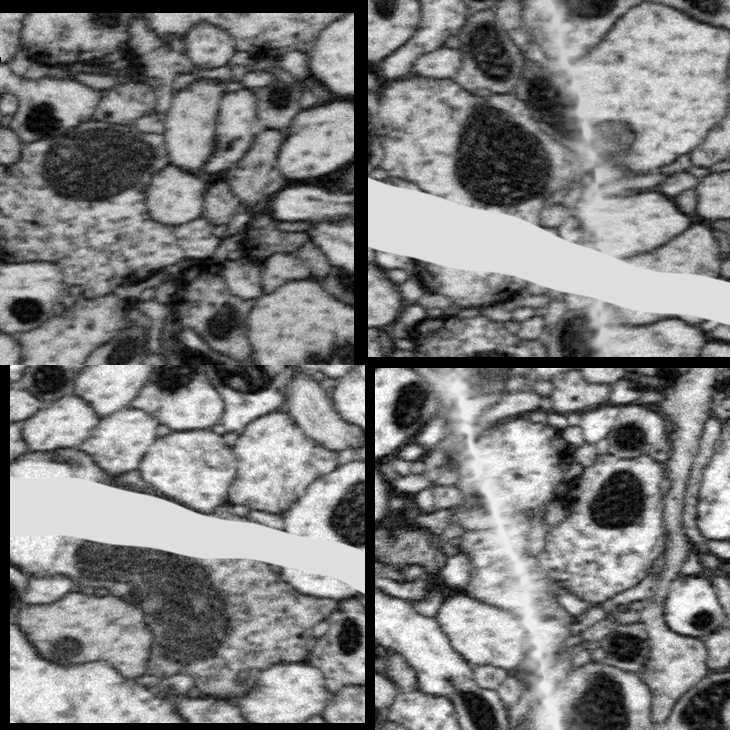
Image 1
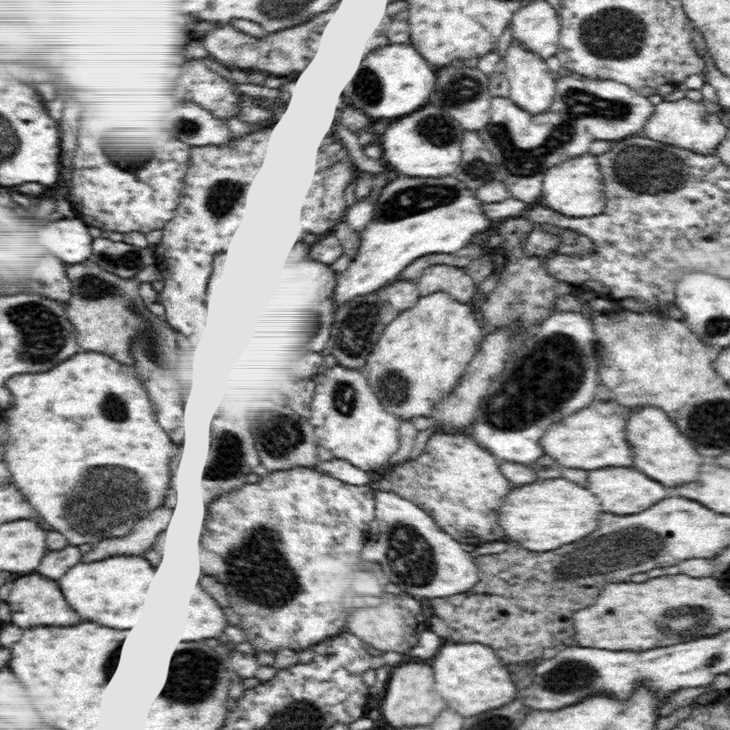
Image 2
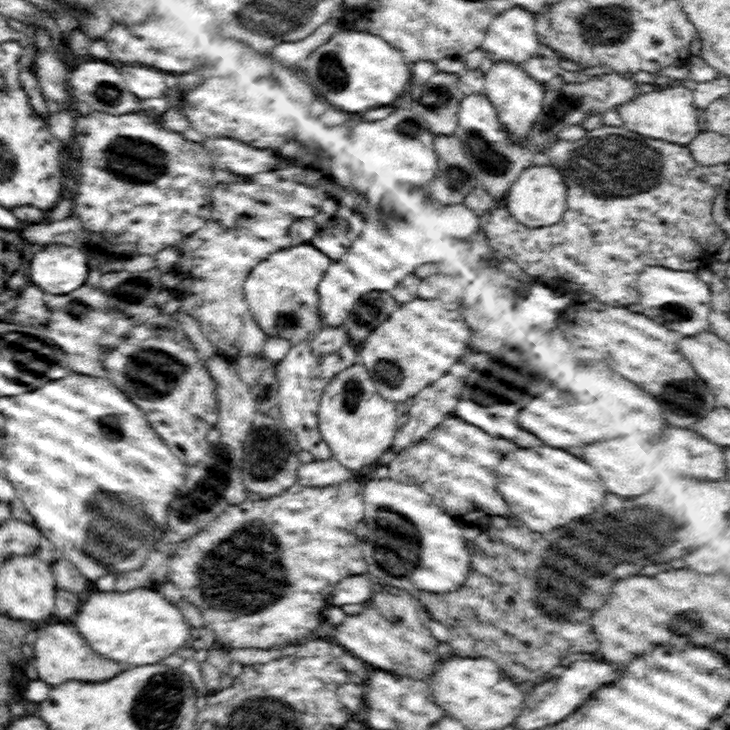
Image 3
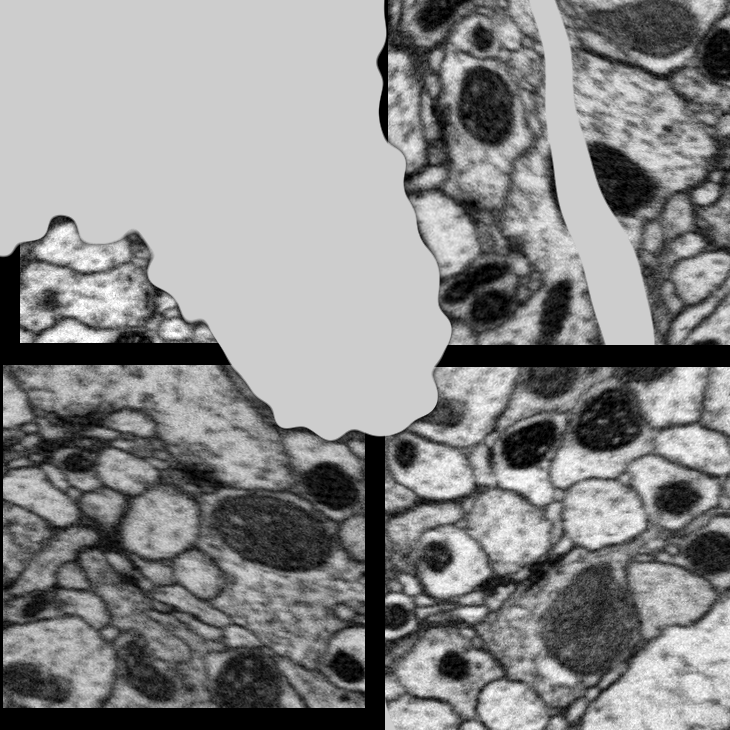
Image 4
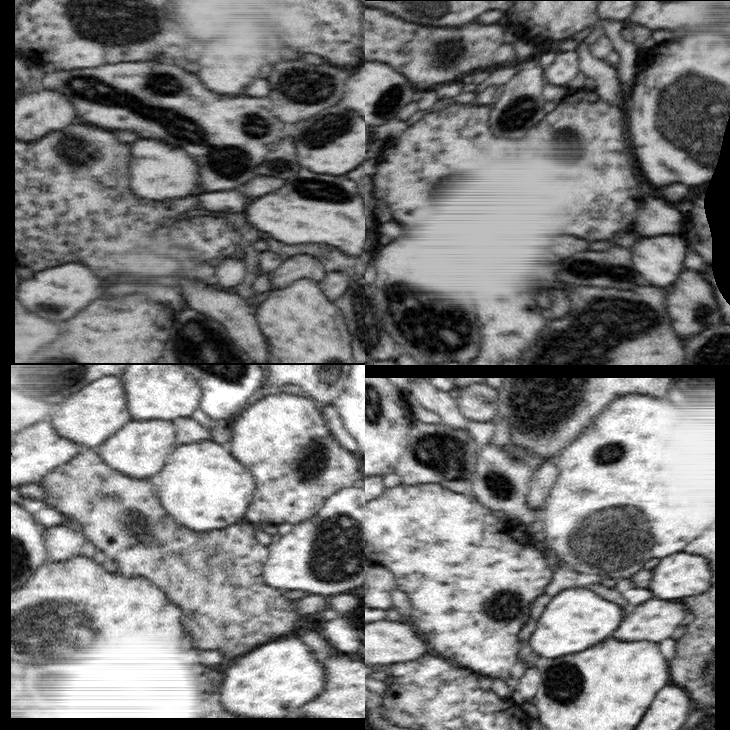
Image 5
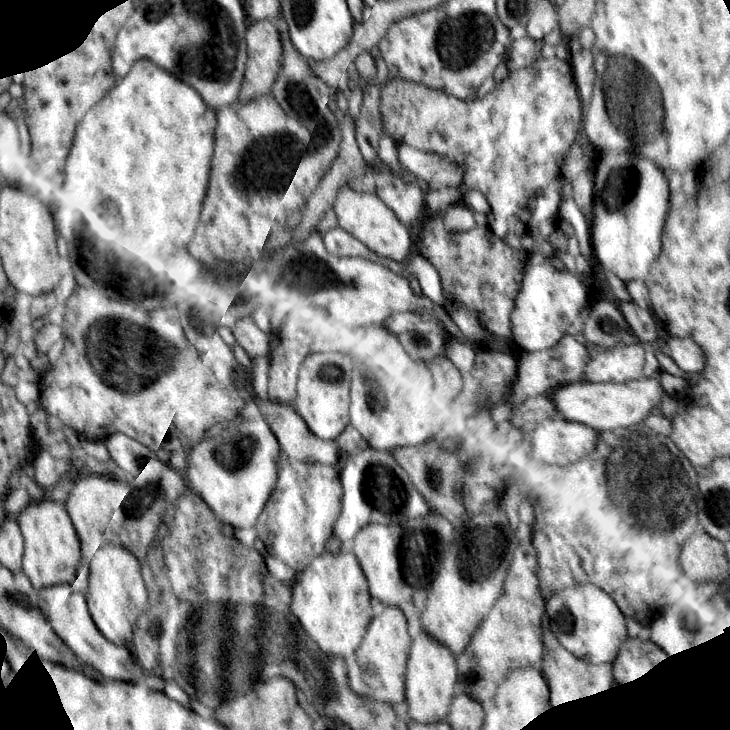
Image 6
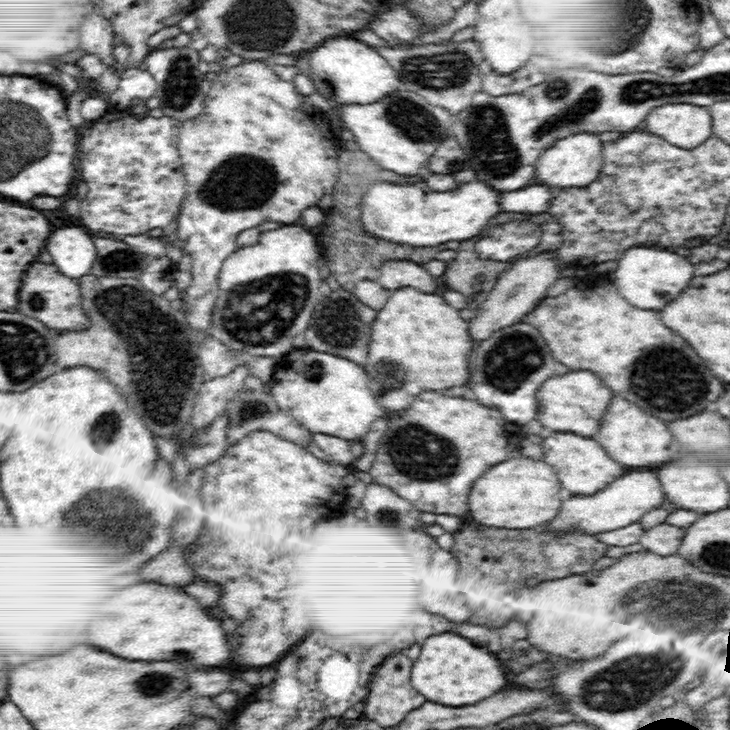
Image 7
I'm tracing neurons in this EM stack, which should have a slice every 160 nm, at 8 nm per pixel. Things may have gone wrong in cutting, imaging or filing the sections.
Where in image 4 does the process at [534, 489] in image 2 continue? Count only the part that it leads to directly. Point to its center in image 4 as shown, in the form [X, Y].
[598, 515]

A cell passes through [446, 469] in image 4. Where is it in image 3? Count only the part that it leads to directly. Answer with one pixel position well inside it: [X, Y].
[361, 430]

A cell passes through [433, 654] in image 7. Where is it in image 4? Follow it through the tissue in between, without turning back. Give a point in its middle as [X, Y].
[510, 709]

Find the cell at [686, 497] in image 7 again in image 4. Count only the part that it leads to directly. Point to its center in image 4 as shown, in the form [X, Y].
[703, 450]

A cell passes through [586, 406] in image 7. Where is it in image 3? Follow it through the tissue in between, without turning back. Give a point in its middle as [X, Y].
[566, 416]

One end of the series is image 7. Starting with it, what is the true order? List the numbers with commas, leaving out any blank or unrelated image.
7, 5, 2, 3, 1, 6, 4

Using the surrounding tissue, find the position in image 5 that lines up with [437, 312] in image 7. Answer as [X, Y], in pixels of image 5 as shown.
[276, 301]

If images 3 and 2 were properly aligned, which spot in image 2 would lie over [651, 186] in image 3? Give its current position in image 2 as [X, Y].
[680, 195]

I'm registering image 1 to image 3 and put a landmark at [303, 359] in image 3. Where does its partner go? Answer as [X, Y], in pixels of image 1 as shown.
[455, 697]

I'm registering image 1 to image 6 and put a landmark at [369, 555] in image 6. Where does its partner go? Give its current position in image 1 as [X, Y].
[203, 420]

